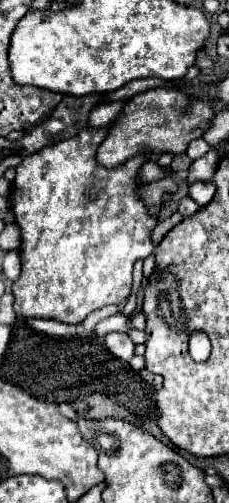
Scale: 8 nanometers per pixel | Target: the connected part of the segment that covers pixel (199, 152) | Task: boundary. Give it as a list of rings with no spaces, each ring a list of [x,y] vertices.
[[[194,139],[190,145],[188,145],[188,149],[186,149],[186,155],[194,161],[194,159],[198,159],[198,157],[202,157],[206,151],[208,151],[210,147],[208,147],[208,143],[204,141],[204,139]]]

